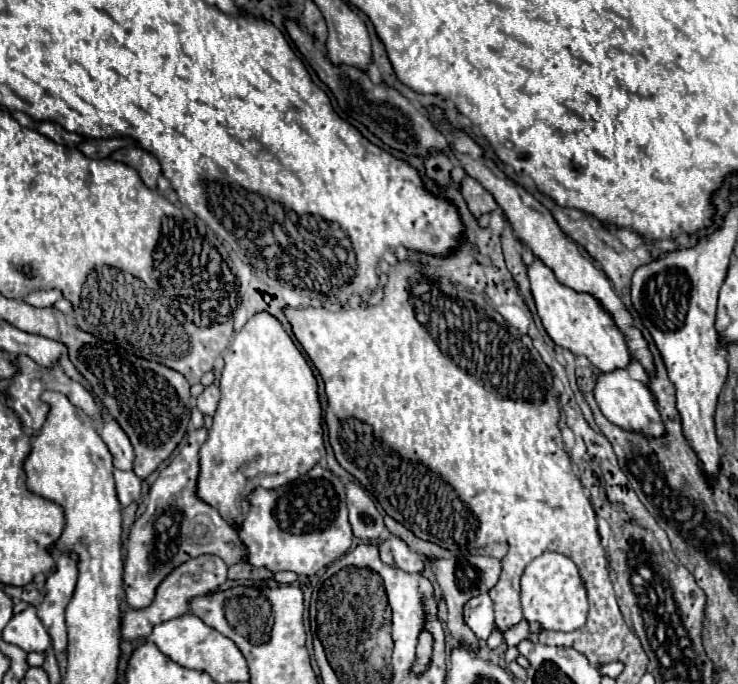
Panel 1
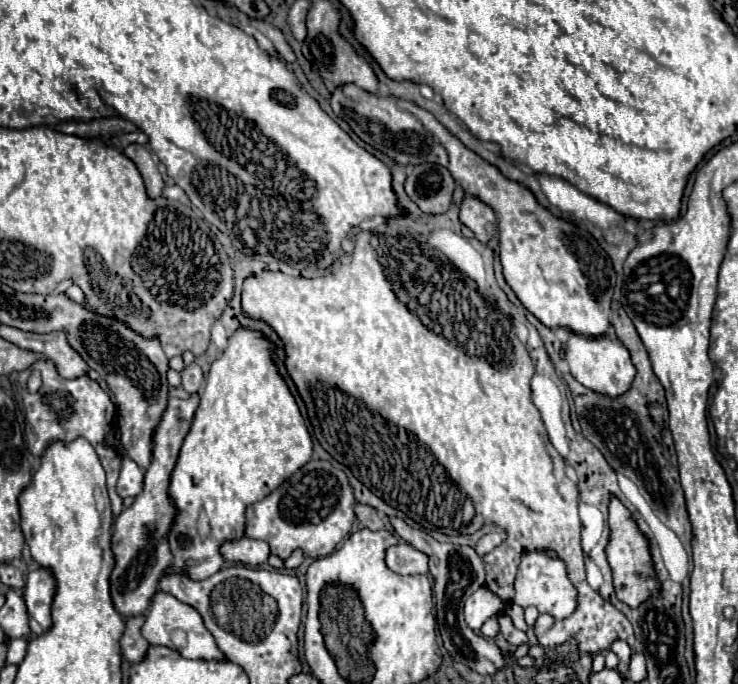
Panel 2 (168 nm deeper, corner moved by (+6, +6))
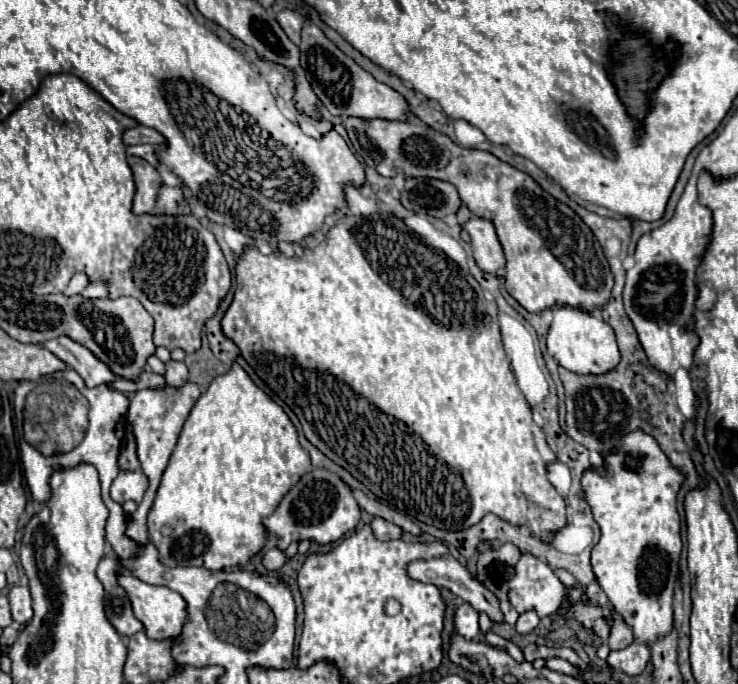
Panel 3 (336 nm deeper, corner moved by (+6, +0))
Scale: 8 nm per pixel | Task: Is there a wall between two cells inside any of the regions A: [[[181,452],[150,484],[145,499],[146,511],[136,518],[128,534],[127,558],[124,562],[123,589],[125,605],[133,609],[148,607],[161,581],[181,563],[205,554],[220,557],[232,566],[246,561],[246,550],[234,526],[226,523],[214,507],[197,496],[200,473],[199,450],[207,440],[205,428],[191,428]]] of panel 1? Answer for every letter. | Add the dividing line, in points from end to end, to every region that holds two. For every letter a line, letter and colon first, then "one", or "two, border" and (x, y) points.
A: one

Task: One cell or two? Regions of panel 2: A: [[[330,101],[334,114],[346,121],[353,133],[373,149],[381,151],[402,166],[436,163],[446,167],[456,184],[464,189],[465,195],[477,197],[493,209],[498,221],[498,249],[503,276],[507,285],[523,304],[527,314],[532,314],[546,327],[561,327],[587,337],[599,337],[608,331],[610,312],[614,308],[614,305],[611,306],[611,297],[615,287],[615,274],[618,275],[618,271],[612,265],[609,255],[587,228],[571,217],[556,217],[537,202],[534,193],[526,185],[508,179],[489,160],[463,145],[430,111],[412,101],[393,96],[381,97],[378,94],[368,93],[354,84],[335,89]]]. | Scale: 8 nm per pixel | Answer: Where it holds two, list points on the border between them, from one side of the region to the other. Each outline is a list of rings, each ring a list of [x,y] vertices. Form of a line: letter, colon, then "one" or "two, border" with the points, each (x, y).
A: one

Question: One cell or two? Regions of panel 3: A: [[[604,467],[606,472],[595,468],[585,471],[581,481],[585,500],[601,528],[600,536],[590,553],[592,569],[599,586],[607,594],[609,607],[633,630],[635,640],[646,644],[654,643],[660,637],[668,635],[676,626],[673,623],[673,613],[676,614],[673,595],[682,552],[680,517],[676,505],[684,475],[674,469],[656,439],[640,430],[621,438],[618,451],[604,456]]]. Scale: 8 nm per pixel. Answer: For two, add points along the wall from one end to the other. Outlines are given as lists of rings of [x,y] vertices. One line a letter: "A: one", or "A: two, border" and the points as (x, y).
A: one

